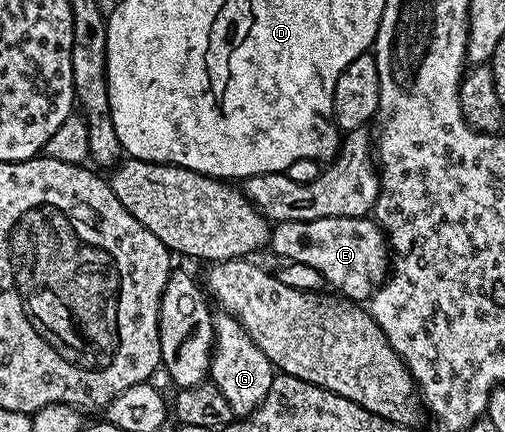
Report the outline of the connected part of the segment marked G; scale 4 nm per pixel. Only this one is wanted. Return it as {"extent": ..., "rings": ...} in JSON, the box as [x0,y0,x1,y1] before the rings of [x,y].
{"extent":[209,313,275,416],"rings":[[[218,313],[213,320],[213,359],[209,361],[209,378],[223,392],[231,412],[235,416],[248,416],[259,408],[267,396],[275,377],[273,363],[263,356],[259,344],[247,336],[247,332],[232,314]]]}

